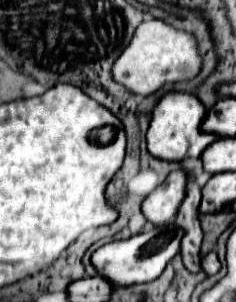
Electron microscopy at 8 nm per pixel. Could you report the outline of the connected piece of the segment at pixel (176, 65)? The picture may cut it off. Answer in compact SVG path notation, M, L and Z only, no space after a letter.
M146 18L138 24L130 44L112 64L112 80L128 88L132 94L148 96L164 84L194 78L200 72L200 54L196 50L196 40L192 34L176 30L162 20Z

